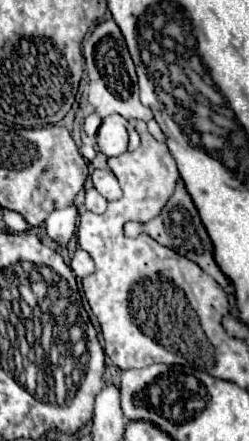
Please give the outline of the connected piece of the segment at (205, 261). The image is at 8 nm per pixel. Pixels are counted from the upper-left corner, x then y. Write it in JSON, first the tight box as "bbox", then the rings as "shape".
{"bbox":[143,179,231,287],"shape":[[[179,179],[175,185],[175,191],[171,195],[171,199],[167,201],[167,205],[161,209],[161,213],[143,225],[143,231],[149,233],[155,241],[159,241],[165,247],[171,247],[173,251],[177,251],[179,255],[191,259],[193,263],[197,263],[205,273],[209,273],[211,277],[215,277],[215,281],[223,287],[227,287],[231,281],[225,277],[225,273],[221,273],[219,265],[215,263],[215,255],[213,255],[213,243],[205,231],[205,225],[201,223],[201,217],[193,205],[193,199],[189,197],[185,183]]]}

